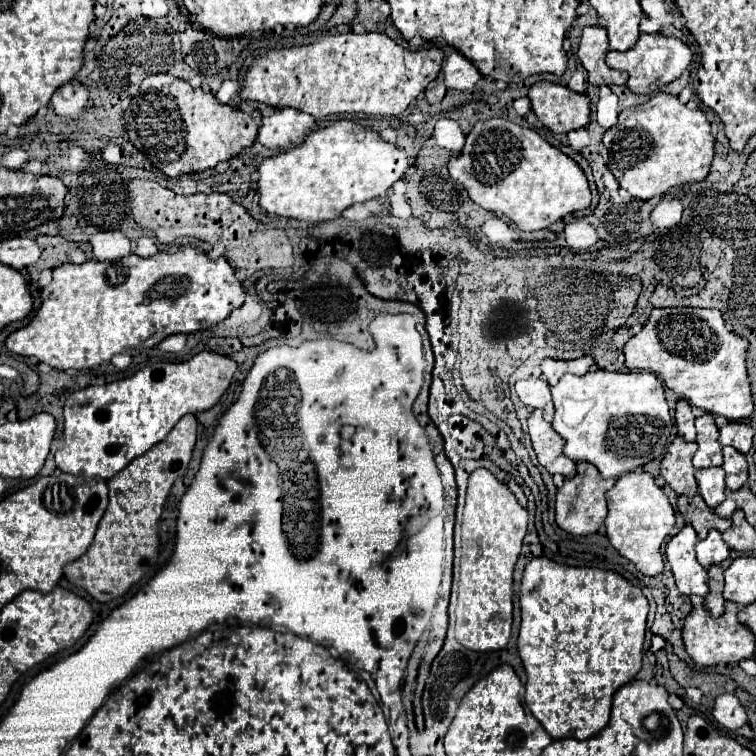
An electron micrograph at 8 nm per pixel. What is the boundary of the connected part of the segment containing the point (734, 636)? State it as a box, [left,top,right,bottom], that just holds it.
[683,602,755,666]

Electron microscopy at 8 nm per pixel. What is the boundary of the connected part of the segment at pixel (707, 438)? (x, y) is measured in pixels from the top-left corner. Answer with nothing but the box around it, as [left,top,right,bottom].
[693,414,723,468]

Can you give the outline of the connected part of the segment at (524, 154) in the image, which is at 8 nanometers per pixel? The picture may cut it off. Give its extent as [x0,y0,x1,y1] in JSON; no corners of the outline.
[449,118,591,232]

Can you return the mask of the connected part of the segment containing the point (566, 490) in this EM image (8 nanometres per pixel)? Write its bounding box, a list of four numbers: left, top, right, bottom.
[555,462,615,536]

